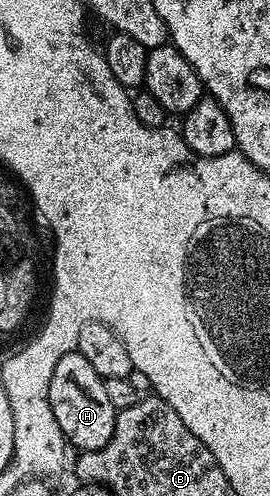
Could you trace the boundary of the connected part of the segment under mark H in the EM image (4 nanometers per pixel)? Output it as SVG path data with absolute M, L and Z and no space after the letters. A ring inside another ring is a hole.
M77 351L59 357L59 365L55 365L55 373L51 373L49 386L51 409L55 413L55 421L59 421L59 429L63 429L66 440L77 446L78 452L103 449L111 435L115 433L117 408L111 405L107 397L105 380Z

